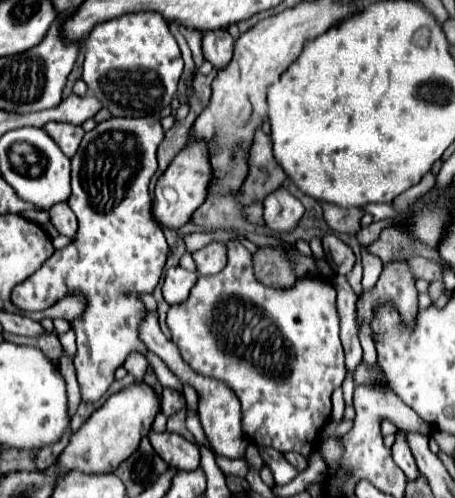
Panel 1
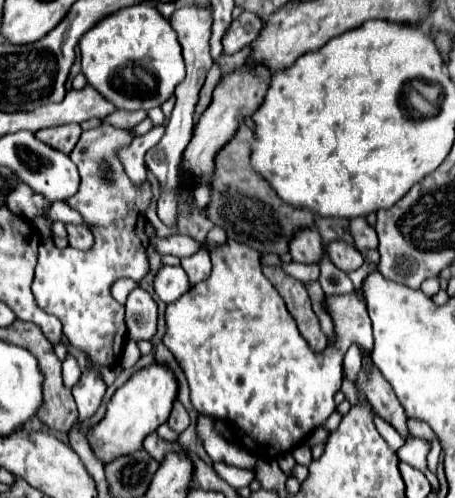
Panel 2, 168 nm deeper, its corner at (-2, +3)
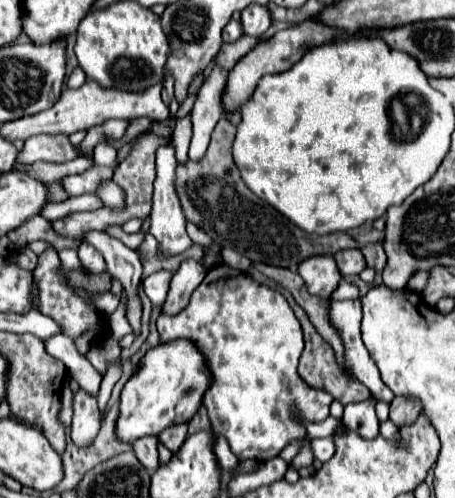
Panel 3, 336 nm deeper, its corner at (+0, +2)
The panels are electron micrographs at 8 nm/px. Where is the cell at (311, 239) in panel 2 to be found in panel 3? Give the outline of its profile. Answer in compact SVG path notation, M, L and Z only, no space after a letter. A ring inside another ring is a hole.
M329 255L309 257L299 263L299 275L303 277L307 291L323 301L331 301L331 293L339 287L343 279L335 259Z

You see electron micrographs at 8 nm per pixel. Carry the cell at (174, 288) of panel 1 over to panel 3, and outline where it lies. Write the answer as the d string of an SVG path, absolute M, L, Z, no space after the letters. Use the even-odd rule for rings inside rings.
M157 271L157 273L149 275L147 279L143 279L143 291L155 307L163 305L165 297L167 297L167 291L169 291L169 281L171 281L169 271Z

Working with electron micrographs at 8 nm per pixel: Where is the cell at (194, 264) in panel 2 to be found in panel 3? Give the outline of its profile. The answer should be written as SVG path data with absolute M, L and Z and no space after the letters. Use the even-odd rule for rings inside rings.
M193 259L183 261L179 271L171 279L171 287L169 287L165 305L161 307L161 313L175 315L183 307L187 307L191 293L199 287L199 283L205 279L205 275L207 275L207 271L203 269L201 261L193 261Z

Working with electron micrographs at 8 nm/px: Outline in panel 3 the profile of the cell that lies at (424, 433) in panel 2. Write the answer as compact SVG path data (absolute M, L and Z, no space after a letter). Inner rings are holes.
M395 397L391 401L389 419L399 427L409 421L415 421L417 413L421 413L421 401L413 401L413 397Z

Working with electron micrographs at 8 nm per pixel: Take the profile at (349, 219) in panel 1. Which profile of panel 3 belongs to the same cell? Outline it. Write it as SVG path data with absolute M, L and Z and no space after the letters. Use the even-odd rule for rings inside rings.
M381 243L365 245L361 251L363 251L365 259L367 259L367 267L371 267L375 273L381 273L381 271L385 269L385 265L387 265L387 255L385 255Z

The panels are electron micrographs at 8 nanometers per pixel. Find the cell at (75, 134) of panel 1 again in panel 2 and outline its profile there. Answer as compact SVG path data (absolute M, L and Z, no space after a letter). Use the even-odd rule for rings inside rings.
M65 124L65 126L55 126L55 128L43 128L43 130L35 132L35 136L39 140L43 140L47 146L69 154L81 136L81 126L79 124Z

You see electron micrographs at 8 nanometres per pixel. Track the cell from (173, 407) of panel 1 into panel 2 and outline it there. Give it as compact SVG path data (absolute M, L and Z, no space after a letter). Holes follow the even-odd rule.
M175 400L173 412L171 412L167 424L169 424L171 430L175 430L175 432L183 432L183 430L189 426L189 414L187 414L187 410L183 408L183 404L181 404L179 400Z

